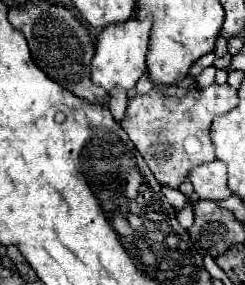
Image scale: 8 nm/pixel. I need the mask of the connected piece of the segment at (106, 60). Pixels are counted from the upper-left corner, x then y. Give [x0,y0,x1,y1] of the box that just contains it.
[91,17,153,91]

